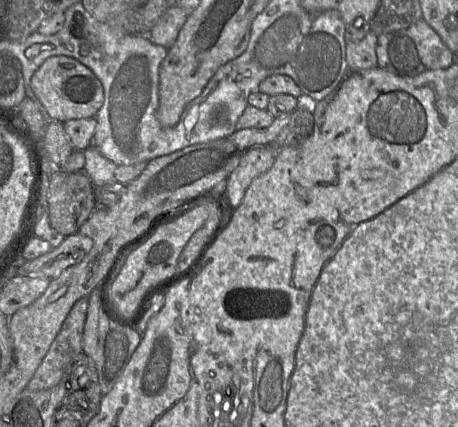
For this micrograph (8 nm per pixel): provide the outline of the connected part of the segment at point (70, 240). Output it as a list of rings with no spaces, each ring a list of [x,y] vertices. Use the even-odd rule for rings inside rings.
[[[79,232],[66,236],[60,246],[36,259],[26,261],[19,268],[17,276],[53,280],[68,267],[81,262],[92,247],[93,240]]]

